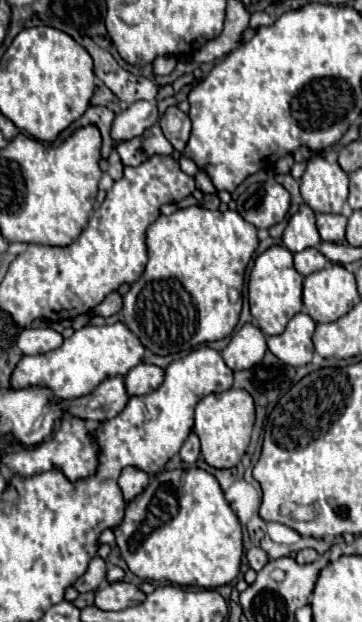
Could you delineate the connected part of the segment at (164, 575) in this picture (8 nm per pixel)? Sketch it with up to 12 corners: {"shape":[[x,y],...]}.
{"shape":[[196,466],[154,474],[114,536],[142,580],[218,588],[240,520]]}

